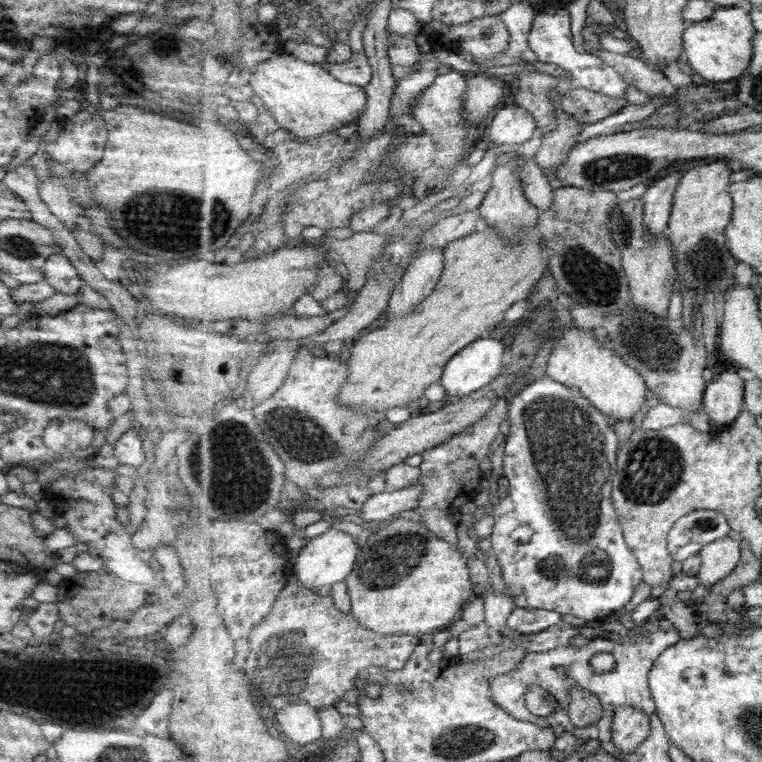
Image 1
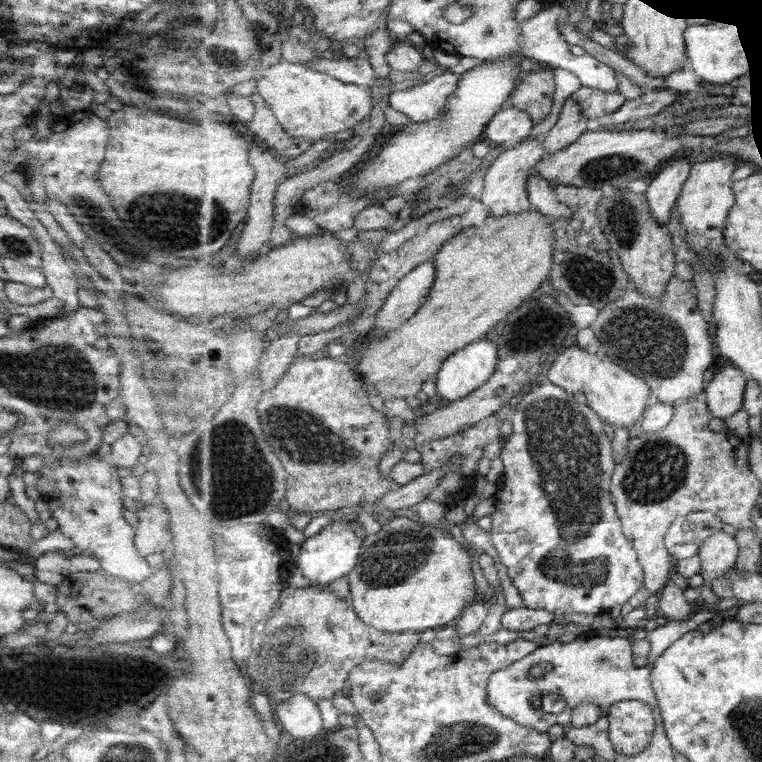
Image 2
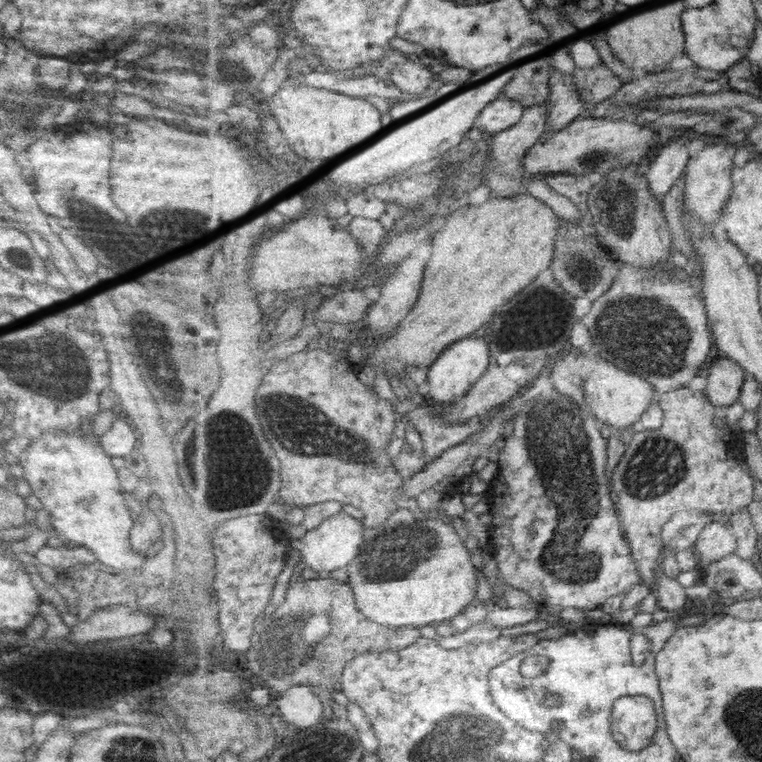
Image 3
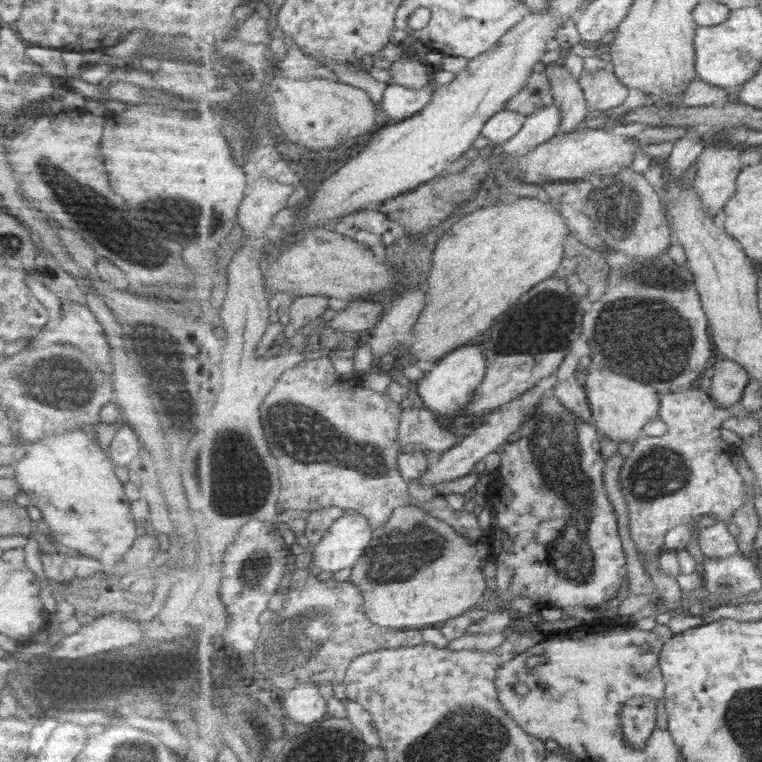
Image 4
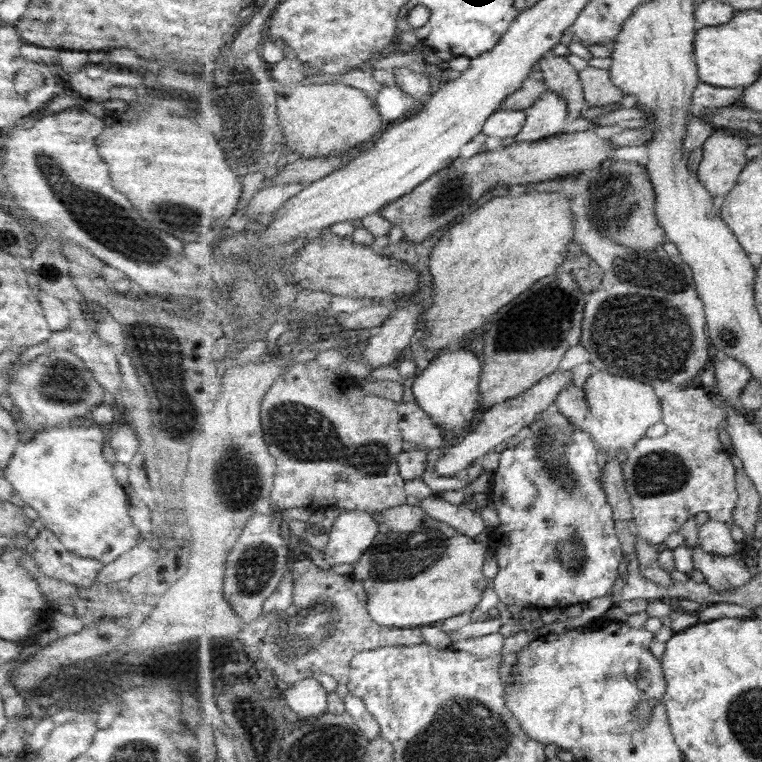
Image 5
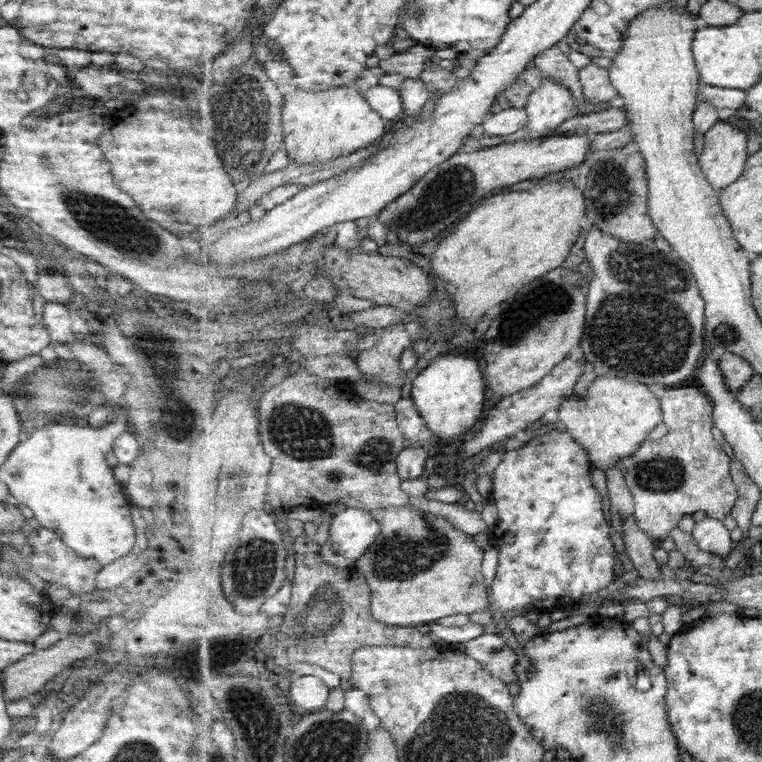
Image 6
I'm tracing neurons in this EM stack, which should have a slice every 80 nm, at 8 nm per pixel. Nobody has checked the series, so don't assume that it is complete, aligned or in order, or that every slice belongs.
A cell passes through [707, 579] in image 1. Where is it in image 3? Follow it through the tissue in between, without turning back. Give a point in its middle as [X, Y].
[717, 543]

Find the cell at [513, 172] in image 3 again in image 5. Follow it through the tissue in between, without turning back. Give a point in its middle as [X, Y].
[546, 118]

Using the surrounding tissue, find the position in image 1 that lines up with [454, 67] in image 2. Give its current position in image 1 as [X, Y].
[454, 67]

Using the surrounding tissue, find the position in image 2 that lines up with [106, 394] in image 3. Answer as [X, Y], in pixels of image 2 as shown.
[112, 406]

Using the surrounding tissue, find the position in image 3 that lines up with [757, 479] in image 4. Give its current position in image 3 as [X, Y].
[755, 474]

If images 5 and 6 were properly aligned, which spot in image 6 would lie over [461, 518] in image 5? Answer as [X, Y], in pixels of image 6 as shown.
[461, 518]

